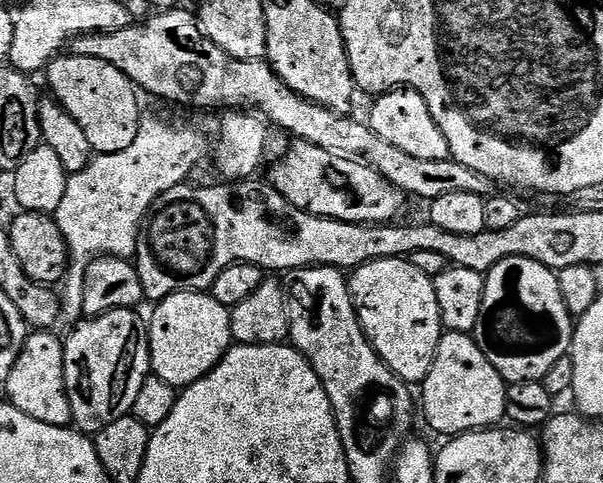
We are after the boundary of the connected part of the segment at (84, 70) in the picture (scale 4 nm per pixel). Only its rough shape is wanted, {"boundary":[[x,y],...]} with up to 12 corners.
{"boundary":[[60,55],[50,96],[96,154],[137,139],[140,94],[101,59]]}

